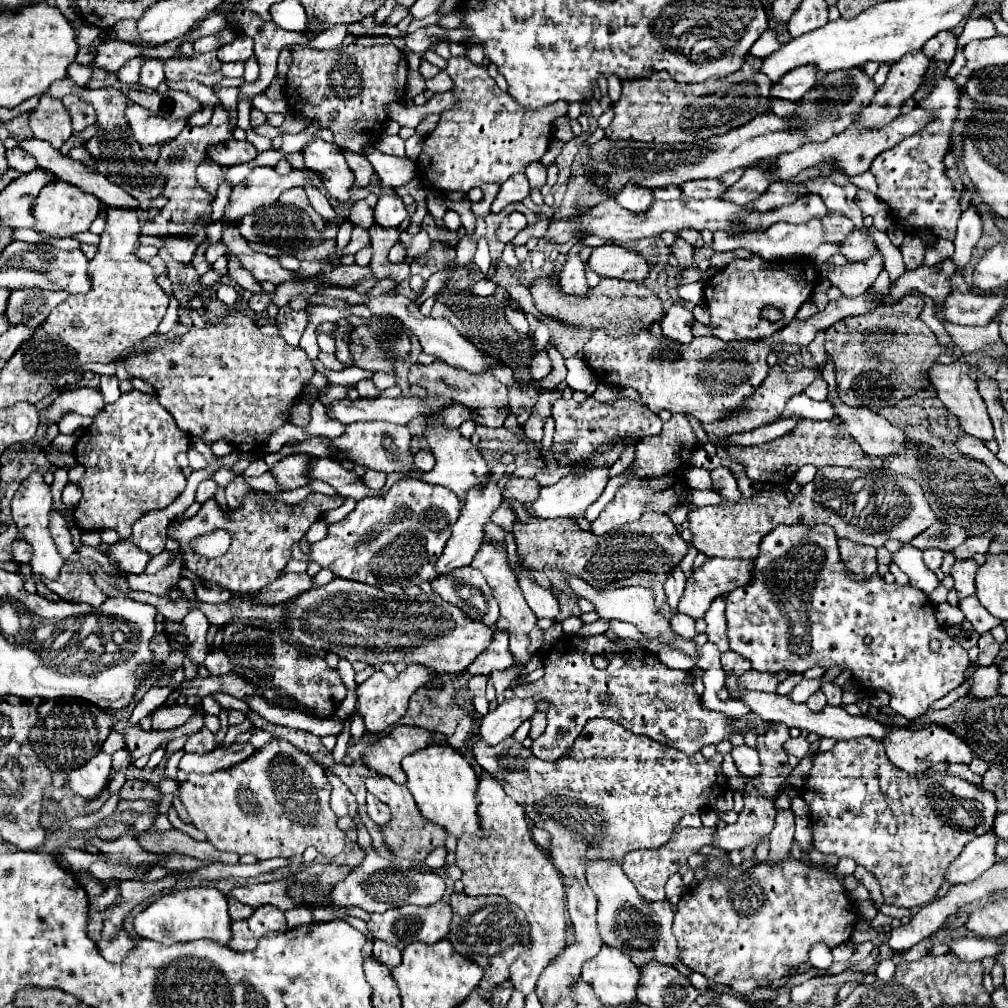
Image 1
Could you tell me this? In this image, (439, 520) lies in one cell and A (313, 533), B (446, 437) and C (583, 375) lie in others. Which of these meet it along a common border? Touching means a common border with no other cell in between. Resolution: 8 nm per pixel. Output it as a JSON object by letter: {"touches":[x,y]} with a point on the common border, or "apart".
{"A":{"touches":[323,538]},"B":{"touches":[445,487]},"C":"apart"}

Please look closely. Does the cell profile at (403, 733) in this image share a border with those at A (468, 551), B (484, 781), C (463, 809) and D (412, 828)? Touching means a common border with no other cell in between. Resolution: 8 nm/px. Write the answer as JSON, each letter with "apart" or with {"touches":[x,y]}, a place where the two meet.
{"A":"apart","B":"apart","C":{"touches":[412,753]},"D":{"touches":[390,778]}}

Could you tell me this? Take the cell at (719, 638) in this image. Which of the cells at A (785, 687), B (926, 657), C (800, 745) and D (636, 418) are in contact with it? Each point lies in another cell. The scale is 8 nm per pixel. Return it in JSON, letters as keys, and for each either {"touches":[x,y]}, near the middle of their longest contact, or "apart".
{"A":"apart","B":{"touches":[726,623]},"C":"apart","D":"apart"}

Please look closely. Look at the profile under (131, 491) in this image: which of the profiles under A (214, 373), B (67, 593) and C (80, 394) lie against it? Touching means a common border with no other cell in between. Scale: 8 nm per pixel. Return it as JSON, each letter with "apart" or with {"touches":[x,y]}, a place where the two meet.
{"A":{"touches":[172,416]},"B":"apart","C":{"touches":[99,412]}}

